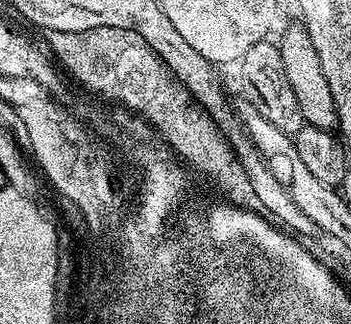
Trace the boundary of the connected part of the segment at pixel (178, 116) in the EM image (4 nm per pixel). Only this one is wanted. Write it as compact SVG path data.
M100 26L87 28L87 32L46 30L43 37L49 41L48 49L61 70L66 75L73 74L72 81L78 87L86 86L90 95L141 115L153 128L161 127L169 135L170 142L177 145L177 150L193 162L191 168L200 166L205 175L212 174L220 182L226 202L248 208L257 206L255 188L251 188L251 180L241 167L226 131L218 127L198 102L193 101L189 89L173 75L167 64L163 64L143 36L123 28Z

